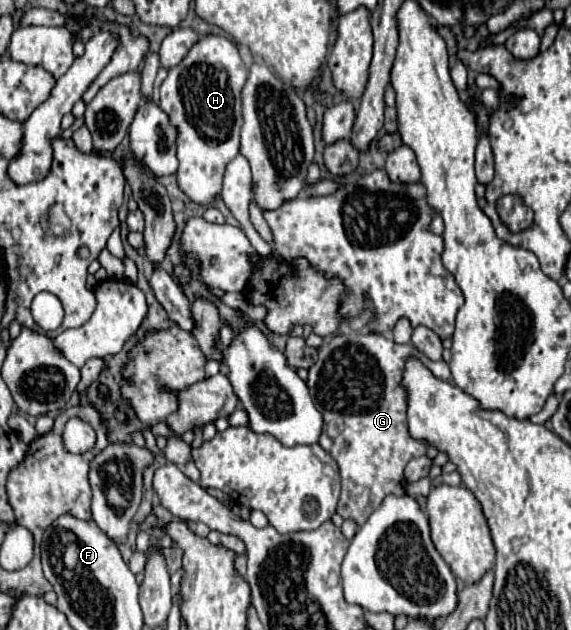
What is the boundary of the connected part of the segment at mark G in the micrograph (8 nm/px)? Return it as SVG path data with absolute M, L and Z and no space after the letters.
M352 332L336 334L330 340L326 340L318 348L318 362L308 370L306 384L310 388L310 396L314 398L316 408L324 416L320 446L338 462L342 478L342 494L336 512L342 518L352 518L354 522L358 522L358 526L362 526L368 520L368 516L380 506L380 502L388 494L404 494L404 466L408 464L408 460L426 454L426 444L414 440L408 434L406 426L406 394L404 388L400 386L400 378L404 362L410 356L420 358L438 378L444 380L450 378L450 368L444 360L432 362L424 358L424 354L420 354L416 348L396 344L380 334L352 334Z

